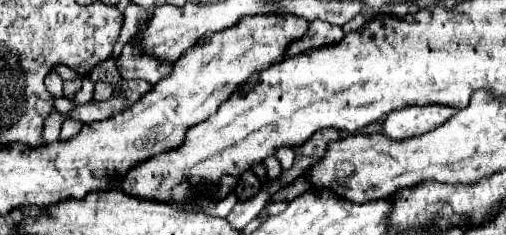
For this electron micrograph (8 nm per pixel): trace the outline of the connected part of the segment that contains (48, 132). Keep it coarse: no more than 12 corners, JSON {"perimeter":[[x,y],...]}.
{"perimeter":[[55,110],[45,120],[43,140],[59,140],[63,116]]}

